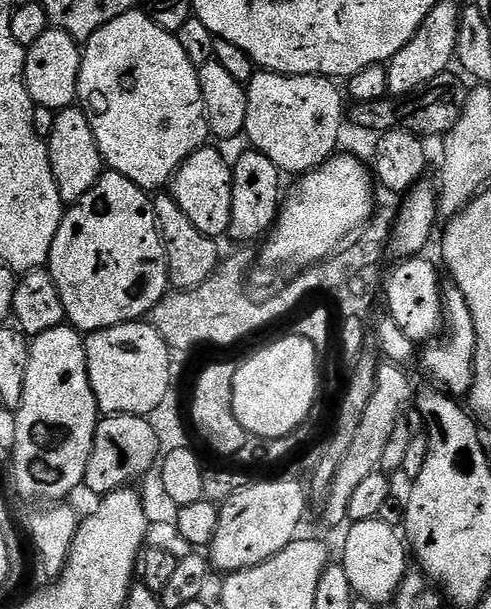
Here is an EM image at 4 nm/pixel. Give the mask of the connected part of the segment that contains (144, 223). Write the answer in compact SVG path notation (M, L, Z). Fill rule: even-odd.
M103 173L97 184L63 213L56 240L52 240L48 269L60 292L60 300L64 300L69 325L75 330L107 330L122 322L145 319L171 289L166 245L162 243L162 234L158 230L151 195L124 176Z

